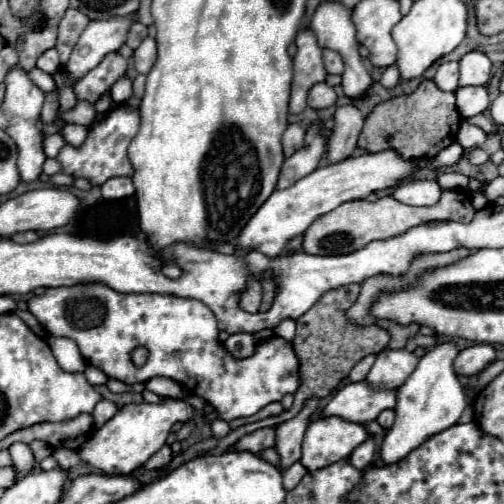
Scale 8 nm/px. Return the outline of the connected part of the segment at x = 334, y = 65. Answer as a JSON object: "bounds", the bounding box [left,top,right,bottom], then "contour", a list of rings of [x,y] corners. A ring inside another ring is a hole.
{"bounds":[323,49,343,75],"contour":[[[323,49],[323,61],[325,61],[327,73],[333,73],[333,75],[341,75],[343,73],[343,59],[341,59],[341,55],[337,51]]]}

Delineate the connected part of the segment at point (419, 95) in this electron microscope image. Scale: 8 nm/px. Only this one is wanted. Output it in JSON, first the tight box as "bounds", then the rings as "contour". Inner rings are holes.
{"bounds":[359,79,461,159],"contour":[[[423,79],[413,93],[393,97],[371,111],[359,135],[359,147],[369,153],[393,149],[401,155],[401,159],[433,159],[439,151],[455,143],[459,123],[461,115],[455,107],[455,93],[441,91],[433,81]],[[395,123],[397,131],[409,139],[395,139]]]}

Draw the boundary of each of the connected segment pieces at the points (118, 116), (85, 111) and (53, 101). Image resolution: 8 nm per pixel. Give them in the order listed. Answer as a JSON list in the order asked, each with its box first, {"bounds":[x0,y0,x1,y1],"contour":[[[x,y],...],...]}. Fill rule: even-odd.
[{"bounds":[55,103,139,187],"contour":[[[119,103],[101,121],[97,121],[95,125],[89,127],[87,141],[83,141],[81,147],[73,147],[69,143],[61,147],[59,155],[55,157],[63,167],[61,171],[71,175],[71,177],[83,177],[93,187],[103,185],[111,177],[125,177],[125,175],[131,177],[133,167],[131,167],[129,159],[127,159],[127,147],[133,141],[133,137],[137,135],[137,123],[139,123],[137,119],[139,119],[137,109],[131,109],[131,107]]]},{"bounds":[59,101,97,127],"contour":[[[79,101],[79,103],[73,107],[73,111],[61,111],[61,109],[59,109],[59,117],[61,117],[65,123],[77,123],[77,125],[85,125],[85,127],[91,125],[91,121],[95,119],[95,115],[97,115],[97,111],[95,111],[93,103],[81,103],[81,101]]]},{"bounds":[41,91,59,125],"contour":[[[55,91],[47,93],[45,105],[43,105],[43,109],[41,109],[41,121],[43,121],[45,125],[49,125],[49,123],[53,123],[53,121],[57,119],[57,107],[59,107],[57,103],[59,103],[57,93],[55,93]]]}]

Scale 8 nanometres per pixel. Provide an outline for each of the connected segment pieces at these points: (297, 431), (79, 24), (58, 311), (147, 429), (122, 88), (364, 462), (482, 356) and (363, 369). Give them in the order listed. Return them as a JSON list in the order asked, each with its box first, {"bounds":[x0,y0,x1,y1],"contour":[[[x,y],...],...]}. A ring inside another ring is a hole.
[{"bounds":[275,397,319,469],"contour":[[[311,397],[311,399],[305,401],[305,405],[299,411],[299,415],[295,415],[293,419],[277,425],[277,443],[275,443],[275,449],[281,455],[281,467],[283,469],[299,461],[303,435],[305,435],[305,429],[309,425],[309,419],[315,413],[317,405],[319,405],[319,399]]]},{"bounds":[55,9,89,65],"contour":[[[77,9],[65,11],[65,15],[59,23],[59,35],[57,35],[57,45],[55,45],[55,49],[59,51],[59,57],[63,61],[61,65],[65,65],[69,61],[69,55],[87,23],[89,23],[89,17],[83,15],[81,11],[77,11]]]},{"bounds":[29,283,299,421],"contour":[[[101,283],[89,285],[73,285],[73,287],[55,287],[47,289],[43,295],[35,295],[29,299],[29,311],[39,319],[39,323],[53,337],[69,337],[73,339],[81,355],[89,365],[101,369],[107,377],[119,379],[123,383],[145,383],[151,377],[169,377],[181,383],[189,393],[201,395],[213,405],[219,413],[219,419],[233,421],[237,417],[255,415],[259,409],[273,401],[281,401],[283,395],[295,393],[299,387],[299,359],[293,351],[293,345],[283,341],[281,337],[271,337],[267,341],[257,343],[255,353],[247,359],[231,357],[225,347],[217,341],[217,319],[205,303],[197,299],[181,299],[173,295],[157,295],[157,293],[141,293],[141,295],[123,295],[113,291]],[[135,347],[147,347],[149,359],[143,367],[135,367],[131,361],[131,351]]]},{"bounds":[79,399,193,475],"contour":[[[161,399],[159,403],[131,403],[123,405],[107,423],[103,423],[79,449],[85,463],[101,469],[107,475],[127,475],[139,469],[151,455],[155,455],[167,441],[171,427],[177,421],[189,421],[193,407],[185,399]]]},{"bounds":[111,75,131,101],"contour":[[[125,75],[111,87],[113,101],[127,101],[131,97],[131,79]]]},{"bounds":[349,437,375,469],"contour":[[[369,437],[365,443],[361,443],[361,447],[357,447],[357,451],[351,453],[349,461],[351,461],[357,469],[365,469],[365,467],[373,461],[373,455],[375,455],[375,439]]]},{"bounds":[455,343,495,375],"contour":[[[477,343],[463,349],[457,355],[455,371],[459,375],[477,375],[493,361],[495,361],[495,347],[489,343]]]},{"bounds":[349,355,375,381],"contour":[[[368,355],[367,357],[361,359],[355,367],[353,367],[353,371],[349,373],[349,379],[351,381],[363,381],[365,377],[367,377],[367,373],[371,371],[371,367],[375,362],[375,355]]]}]

